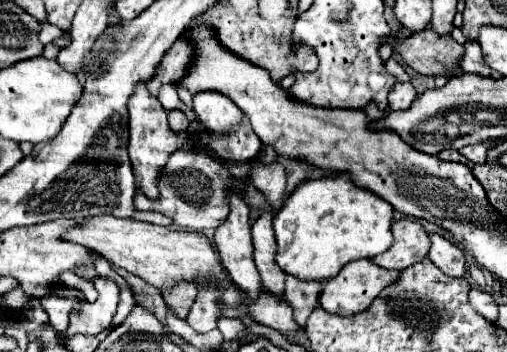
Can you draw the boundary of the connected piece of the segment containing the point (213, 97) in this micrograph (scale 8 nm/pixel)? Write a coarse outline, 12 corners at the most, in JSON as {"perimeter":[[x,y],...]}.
{"perimeter":[[216,91],[194,95],[194,111],[208,131],[228,131],[244,113]]}

